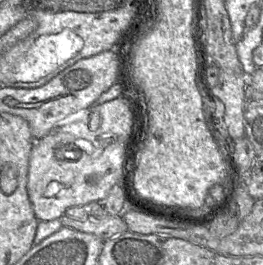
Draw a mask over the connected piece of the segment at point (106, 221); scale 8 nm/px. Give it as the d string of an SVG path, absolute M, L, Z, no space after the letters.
M63 215L59 219L62 227L69 227L80 232L93 234L102 240L108 240L128 230L127 224L121 215L102 218L89 217L87 219L75 219Z

